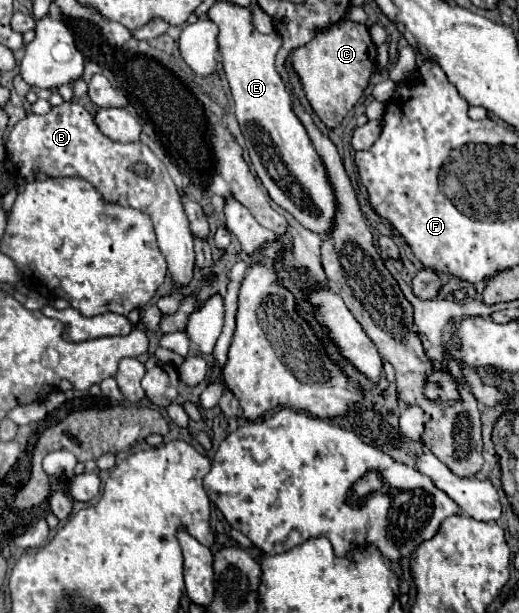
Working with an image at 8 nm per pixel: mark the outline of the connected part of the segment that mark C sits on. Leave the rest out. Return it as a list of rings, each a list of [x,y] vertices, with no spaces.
[[[339,21],[335,25],[331,25],[329,29],[321,31],[313,41],[309,41],[303,47],[297,47],[293,51],[293,67],[297,71],[297,75],[301,77],[303,89],[307,93],[307,99],[311,103],[311,107],[315,109],[315,113],[321,117],[321,121],[331,129],[337,127],[343,117],[353,109],[353,105],[363,97],[365,87],[371,81],[373,69],[377,63],[377,47],[367,31],[365,25],[361,23],[353,23],[353,21]]]

